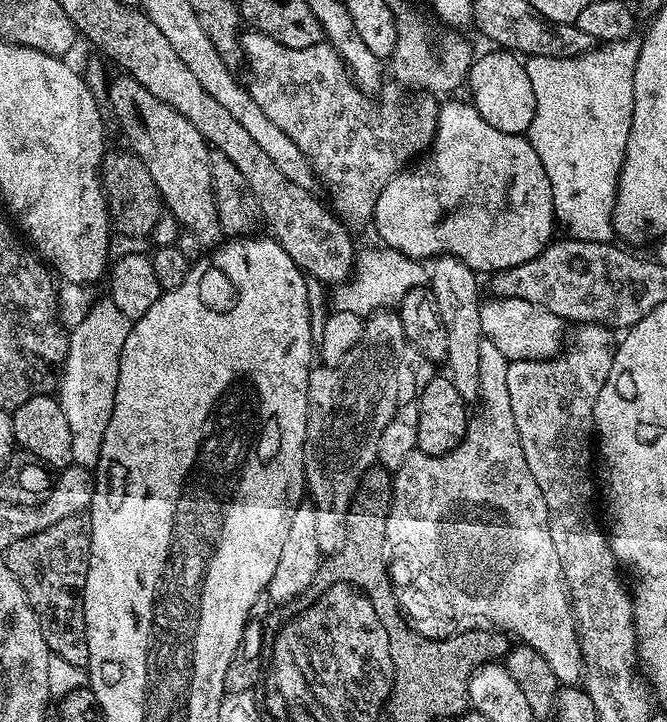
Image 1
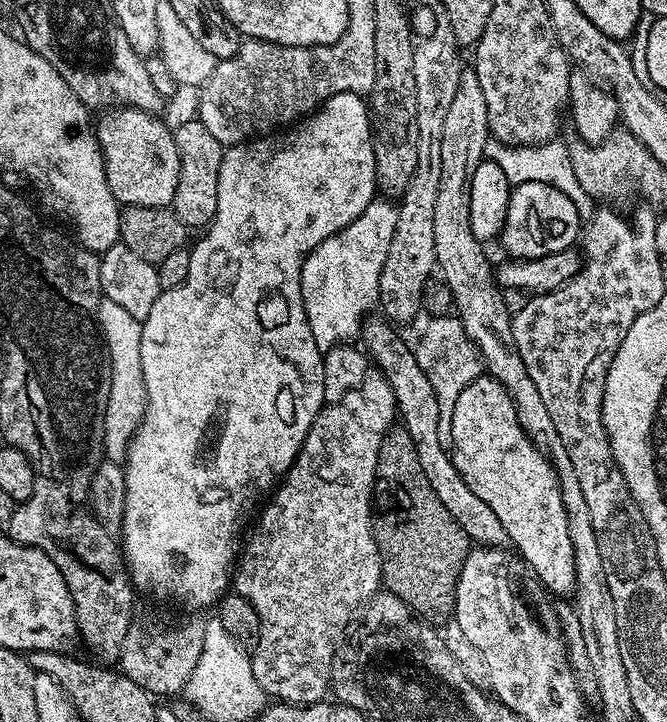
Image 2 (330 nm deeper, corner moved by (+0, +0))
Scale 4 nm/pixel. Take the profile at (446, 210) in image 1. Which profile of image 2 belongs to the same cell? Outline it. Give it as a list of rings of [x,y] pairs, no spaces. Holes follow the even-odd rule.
[[[522,182],[511,189],[502,233],[504,248],[509,257],[529,260],[561,252],[573,247],[581,232],[582,221],[578,210],[574,210],[574,202],[570,202],[562,190],[546,182]]]

